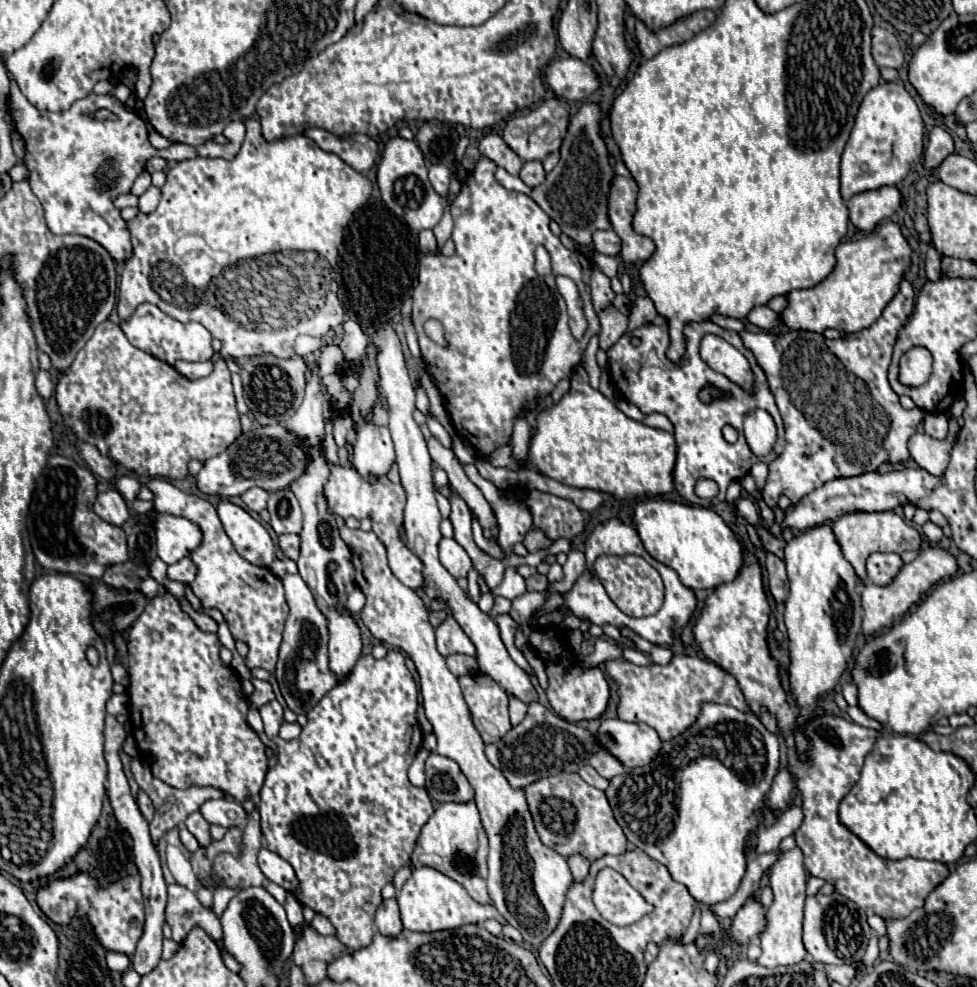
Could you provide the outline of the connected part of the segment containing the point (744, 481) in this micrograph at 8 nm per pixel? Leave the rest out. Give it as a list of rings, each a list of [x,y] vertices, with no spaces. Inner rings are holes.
[[[751,474],[743,476],[739,482],[741,482],[741,486],[745,488],[745,492],[747,492],[753,500],[761,500],[761,492],[757,490],[757,486],[755,486],[755,478],[753,478]]]

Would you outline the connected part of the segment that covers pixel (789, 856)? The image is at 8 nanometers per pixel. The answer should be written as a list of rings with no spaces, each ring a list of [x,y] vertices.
[[[787,836],[779,844],[779,860],[773,864],[769,872],[769,884],[773,890],[773,904],[767,908],[765,914],[765,930],[761,932],[761,950],[763,954],[759,956],[759,964],[767,968],[775,966],[787,966],[787,964],[797,964],[805,960],[807,952],[801,942],[801,922],[803,922],[803,906],[805,906],[805,884],[807,884],[807,874],[803,866],[803,852],[795,842],[795,836]]]

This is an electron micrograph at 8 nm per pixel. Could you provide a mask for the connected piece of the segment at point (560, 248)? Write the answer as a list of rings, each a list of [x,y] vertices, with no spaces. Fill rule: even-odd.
[[[481,158],[471,176],[463,182],[461,192],[451,204],[451,216],[455,224],[451,240],[455,242],[455,254],[451,258],[441,254],[421,256],[419,284],[413,290],[413,322],[419,336],[421,354],[429,364],[429,372],[445,398],[455,430],[475,448],[475,454],[479,458],[489,458],[495,444],[505,444],[511,438],[513,420],[523,408],[535,406],[537,396],[549,394],[561,378],[571,376],[573,368],[581,362],[581,354],[589,338],[597,334],[587,332],[587,338],[583,342],[571,336],[567,326],[565,300],[555,286],[557,274],[571,276],[579,286],[589,284],[591,260],[587,260],[579,250],[567,250],[549,230],[549,216],[529,196],[503,188],[495,180],[495,170],[495,162]],[[537,244],[543,244],[551,254],[551,276],[541,278],[535,272],[533,252]],[[431,318],[443,324],[449,348],[437,346],[425,334],[423,324]]]

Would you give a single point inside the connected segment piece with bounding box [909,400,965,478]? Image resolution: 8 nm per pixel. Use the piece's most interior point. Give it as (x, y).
(933, 455)

